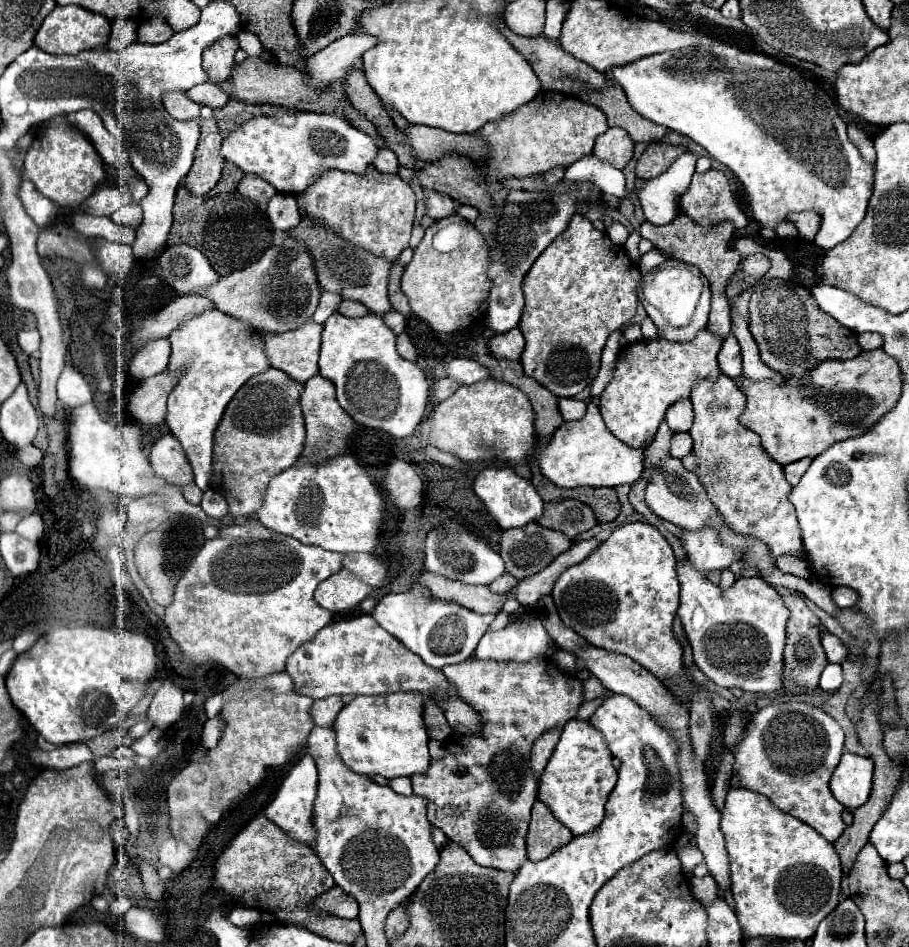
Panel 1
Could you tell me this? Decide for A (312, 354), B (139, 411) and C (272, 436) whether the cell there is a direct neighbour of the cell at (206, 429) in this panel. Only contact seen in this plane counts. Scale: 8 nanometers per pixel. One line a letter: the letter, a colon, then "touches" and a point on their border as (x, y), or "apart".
A: touches (264, 349)
B: touches (171, 390)
C: touches (223, 417)

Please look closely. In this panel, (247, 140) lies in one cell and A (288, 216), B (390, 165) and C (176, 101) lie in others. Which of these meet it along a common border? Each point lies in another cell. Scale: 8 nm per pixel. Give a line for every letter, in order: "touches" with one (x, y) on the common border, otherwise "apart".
A: touches (286, 193)
B: touches (375, 155)
C: apart

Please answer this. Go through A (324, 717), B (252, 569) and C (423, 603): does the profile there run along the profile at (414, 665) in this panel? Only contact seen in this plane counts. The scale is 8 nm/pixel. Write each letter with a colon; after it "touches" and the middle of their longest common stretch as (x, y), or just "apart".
A: touches (328, 696)
B: touches (307, 642)
C: touches (403, 644)

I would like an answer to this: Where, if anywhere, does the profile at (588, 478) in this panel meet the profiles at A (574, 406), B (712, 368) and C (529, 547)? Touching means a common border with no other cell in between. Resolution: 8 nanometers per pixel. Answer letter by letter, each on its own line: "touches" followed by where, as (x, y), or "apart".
A: touches (581, 418)
B: touches (612, 432)
C: apart

